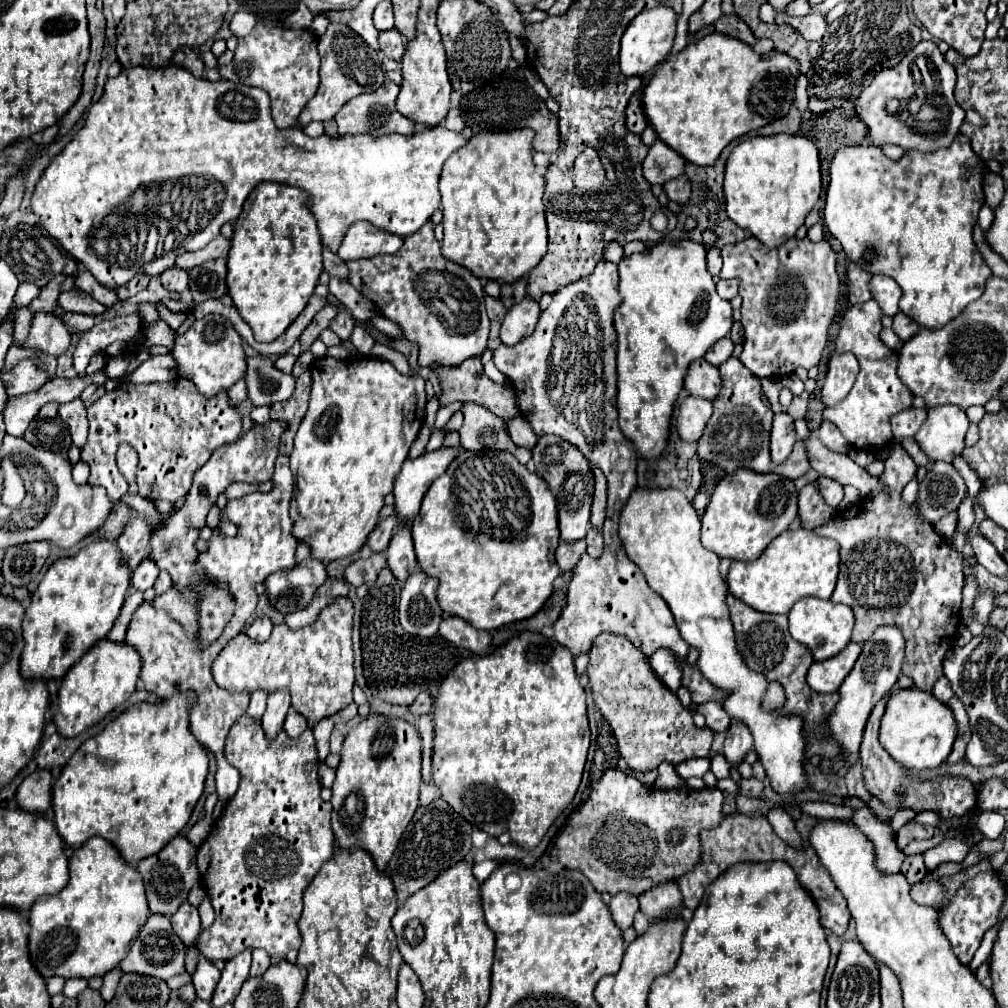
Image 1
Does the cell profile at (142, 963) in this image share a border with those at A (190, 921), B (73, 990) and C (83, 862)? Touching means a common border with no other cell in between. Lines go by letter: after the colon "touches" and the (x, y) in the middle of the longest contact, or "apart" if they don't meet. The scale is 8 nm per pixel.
A: touches (176, 933)
B: apart
C: touches (133, 940)

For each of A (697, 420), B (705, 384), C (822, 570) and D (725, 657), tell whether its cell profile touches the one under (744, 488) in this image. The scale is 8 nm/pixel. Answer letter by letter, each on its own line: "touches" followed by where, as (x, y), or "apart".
A: apart
B: apart
C: touches (763, 550)
D: touches (703, 544)

